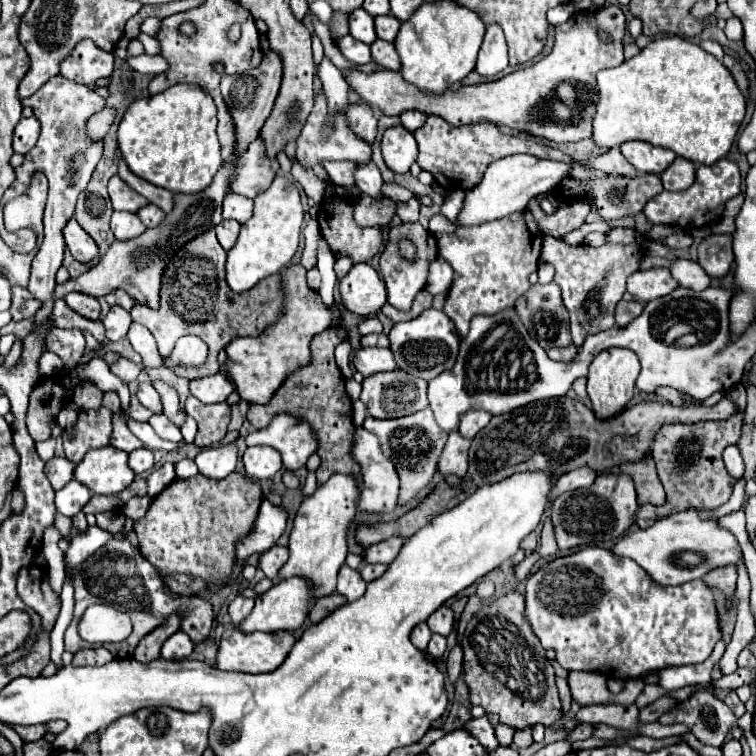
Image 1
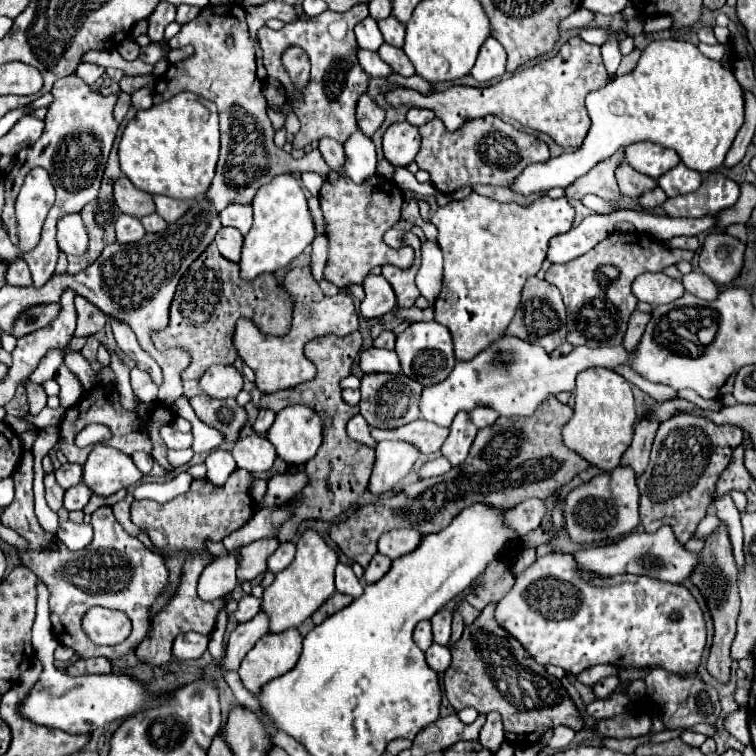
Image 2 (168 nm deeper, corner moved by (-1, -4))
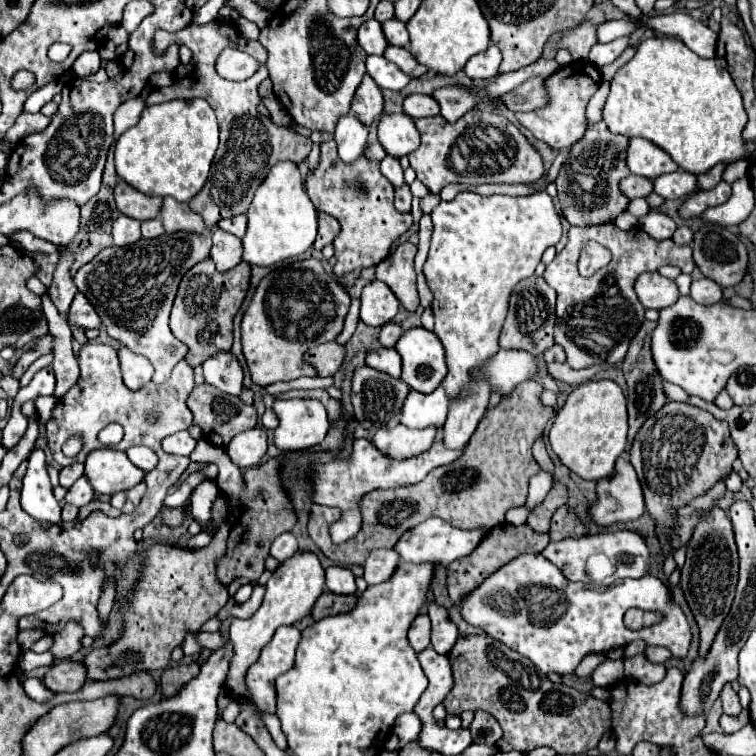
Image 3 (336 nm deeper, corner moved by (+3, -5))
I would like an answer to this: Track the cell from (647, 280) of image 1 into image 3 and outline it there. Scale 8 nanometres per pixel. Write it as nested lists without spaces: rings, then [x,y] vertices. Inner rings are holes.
[[[643,273],[635,281],[635,293],[639,301],[649,309],[663,309],[679,299],[679,289],[675,281],[659,273]]]

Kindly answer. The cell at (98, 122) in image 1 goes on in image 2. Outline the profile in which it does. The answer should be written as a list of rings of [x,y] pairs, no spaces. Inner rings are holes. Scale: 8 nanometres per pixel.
[[[117,88],[117,92],[119,94],[119,102],[117,102],[117,106],[115,106],[115,120],[123,120],[125,118],[125,114],[127,114],[127,110],[129,110],[129,94],[125,94],[125,92],[119,90]]]

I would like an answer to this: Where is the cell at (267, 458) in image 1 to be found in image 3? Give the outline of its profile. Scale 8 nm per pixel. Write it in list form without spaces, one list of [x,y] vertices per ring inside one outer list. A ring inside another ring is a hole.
[[[253,427],[249,431],[243,431],[235,435],[227,445],[227,455],[241,469],[259,465],[265,453],[267,453],[267,431],[263,427]]]

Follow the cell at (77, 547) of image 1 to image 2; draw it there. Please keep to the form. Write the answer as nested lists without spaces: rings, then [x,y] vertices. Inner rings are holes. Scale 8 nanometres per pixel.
[[[59,518],[59,528],[57,528],[57,538],[71,550],[79,550],[85,548],[91,542],[93,536],[93,528],[91,524],[75,524],[71,520],[63,520]]]

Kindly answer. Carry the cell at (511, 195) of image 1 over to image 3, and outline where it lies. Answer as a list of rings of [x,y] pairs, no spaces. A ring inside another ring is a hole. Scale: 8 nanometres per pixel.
[[[673,37],[645,39],[637,47],[635,57],[615,73],[611,79],[611,93],[603,105],[603,121],[615,135],[619,133],[625,137],[643,137],[653,141],[671,155],[679,169],[693,175],[707,173],[721,161],[733,163],[745,153],[741,131],[747,123],[747,113],[731,75],[717,67],[715,59],[699,57],[683,41]]]

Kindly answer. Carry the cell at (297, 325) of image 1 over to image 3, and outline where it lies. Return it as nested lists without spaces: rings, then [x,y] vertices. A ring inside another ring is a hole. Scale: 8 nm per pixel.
[[[319,259],[295,261],[263,277],[241,321],[243,355],[253,383],[265,387],[277,381],[317,375],[315,369],[305,363],[303,355],[309,347],[335,341],[341,335],[349,305],[351,299],[347,291],[323,269]]]

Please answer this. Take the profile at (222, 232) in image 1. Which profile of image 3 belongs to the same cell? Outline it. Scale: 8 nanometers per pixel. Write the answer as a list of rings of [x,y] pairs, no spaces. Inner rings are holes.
[[[223,229],[213,231],[213,247],[211,247],[211,259],[215,261],[215,267],[219,271],[229,271],[235,265],[241,263],[241,239],[233,233],[227,233]]]

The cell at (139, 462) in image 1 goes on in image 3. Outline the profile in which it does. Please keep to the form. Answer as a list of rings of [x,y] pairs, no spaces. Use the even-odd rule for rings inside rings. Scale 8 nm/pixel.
[[[131,447],[131,449],[127,449],[127,457],[131,459],[133,465],[143,469],[145,473],[157,465],[157,455],[147,447]]]

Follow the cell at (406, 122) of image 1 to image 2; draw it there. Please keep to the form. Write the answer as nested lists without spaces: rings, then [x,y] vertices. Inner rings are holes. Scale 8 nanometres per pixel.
[[[411,108],[407,112],[407,122],[413,124],[413,126],[421,126],[421,124],[433,120],[433,118],[435,118],[433,110],[427,110],[427,108]]]

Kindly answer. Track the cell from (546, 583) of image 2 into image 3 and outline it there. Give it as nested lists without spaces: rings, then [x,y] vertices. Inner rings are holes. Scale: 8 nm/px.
[[[539,553],[519,555],[511,565],[503,565],[503,569],[487,577],[461,601],[461,615],[467,623],[481,627],[493,639],[531,659],[541,673],[555,671],[559,675],[571,675],[585,655],[621,649],[633,641],[643,641],[647,647],[667,647],[675,659],[685,659],[691,645],[687,617],[661,579],[647,575],[623,579],[613,587],[601,589],[567,581],[567,577]],[[631,607],[661,611],[665,619],[659,625],[631,631],[623,625],[623,615]]]

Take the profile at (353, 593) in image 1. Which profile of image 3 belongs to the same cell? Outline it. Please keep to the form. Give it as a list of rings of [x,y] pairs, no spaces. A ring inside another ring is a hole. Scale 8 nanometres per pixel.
[[[339,565],[327,567],[325,569],[325,577],[327,577],[327,589],[329,591],[339,593],[339,595],[353,595],[353,593],[357,593],[355,577],[353,577],[353,573],[347,567],[339,567]]]

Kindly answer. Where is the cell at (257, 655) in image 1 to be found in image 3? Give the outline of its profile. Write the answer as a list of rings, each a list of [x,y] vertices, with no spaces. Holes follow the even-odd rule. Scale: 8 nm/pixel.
[[[279,627],[245,675],[249,699],[265,713],[276,712],[275,679],[293,667],[299,639],[301,633],[295,627]]]

